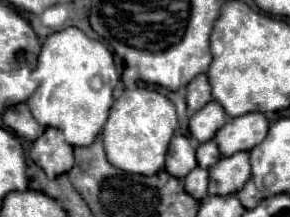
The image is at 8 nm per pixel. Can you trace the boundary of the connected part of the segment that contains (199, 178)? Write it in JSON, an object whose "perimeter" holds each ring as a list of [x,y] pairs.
{"perimeter":[[[195,167],[187,177],[185,177],[185,191],[195,197],[197,201],[203,201],[207,197],[207,181],[209,181],[209,173],[203,167]]]}

